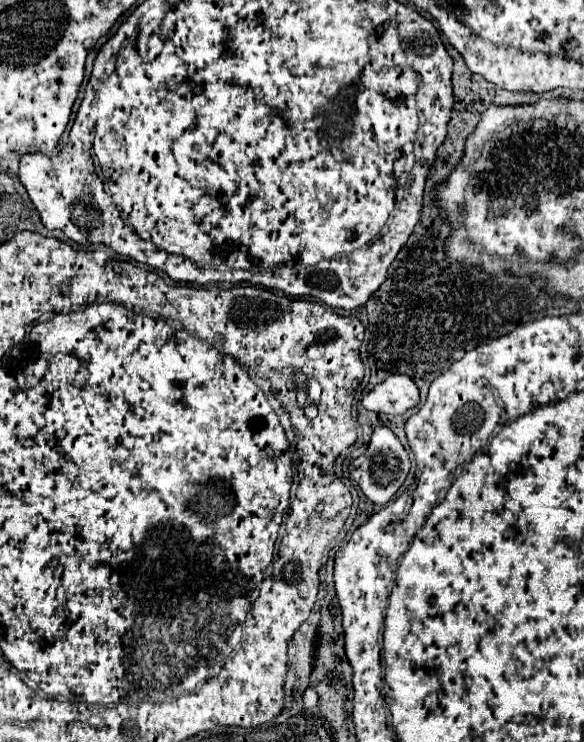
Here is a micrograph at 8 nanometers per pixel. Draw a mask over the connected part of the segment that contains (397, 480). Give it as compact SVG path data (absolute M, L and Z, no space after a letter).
M384 425L376 427L370 439L370 445L366 449L364 455L356 457L350 465L350 475L352 479L358 483L358 487L362 489L362 493L376 505L386 505L396 491L402 487L402 483L406 481L406 475L410 471L410 459L408 453L404 449L404 445L400 443L400 439Z

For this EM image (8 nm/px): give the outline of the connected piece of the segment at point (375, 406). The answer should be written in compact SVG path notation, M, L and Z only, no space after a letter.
M390 375L362 401L368 411L380 415L402 415L420 403L416 383L406 375Z

